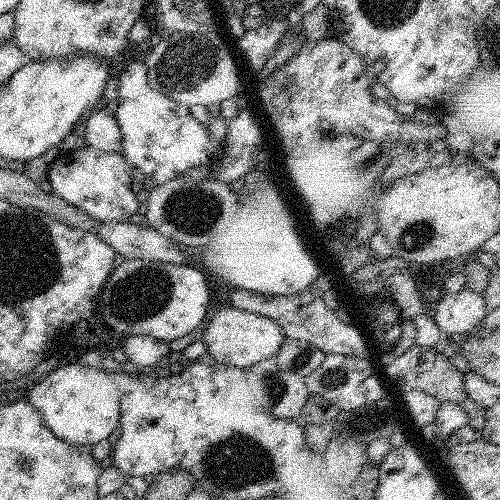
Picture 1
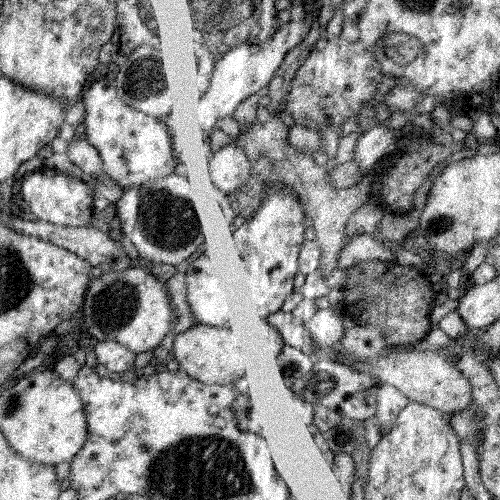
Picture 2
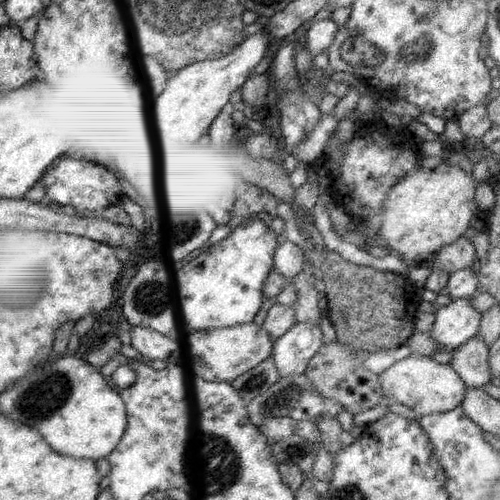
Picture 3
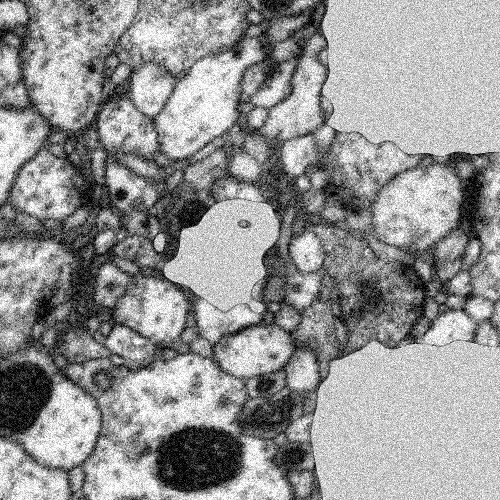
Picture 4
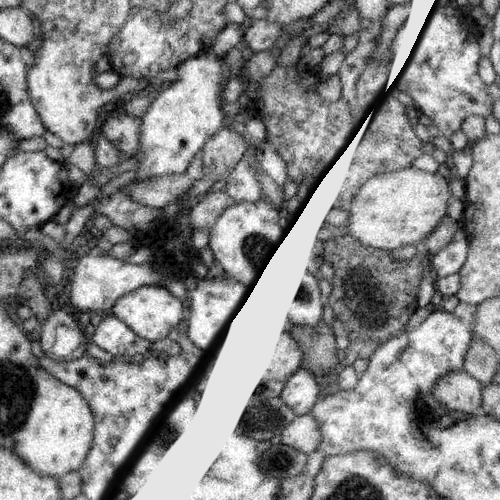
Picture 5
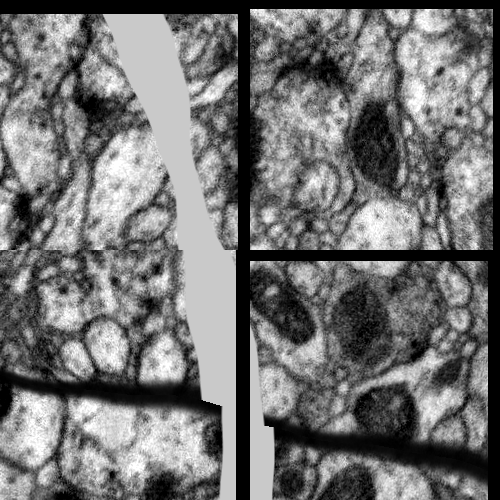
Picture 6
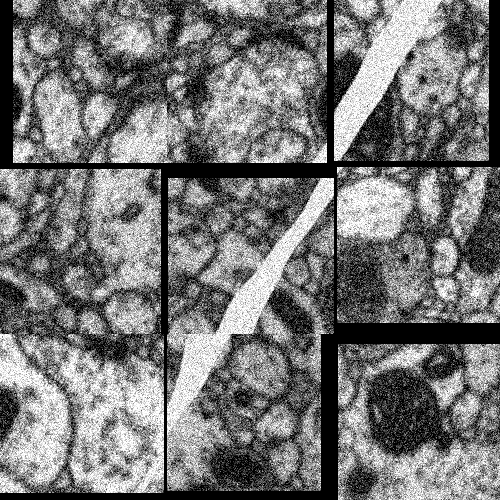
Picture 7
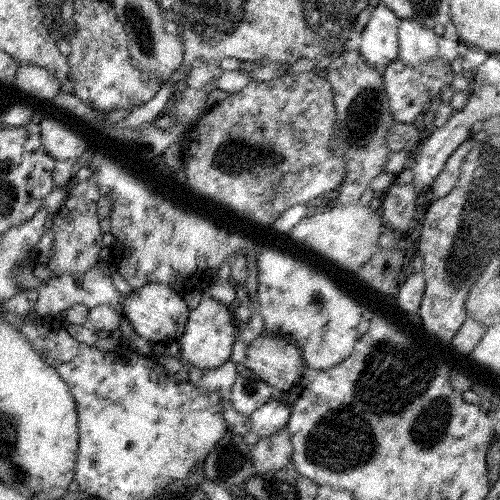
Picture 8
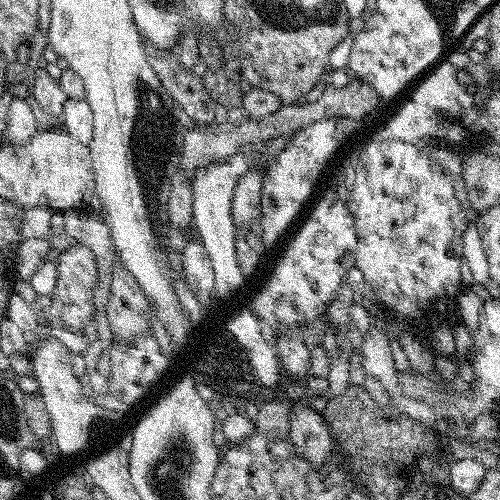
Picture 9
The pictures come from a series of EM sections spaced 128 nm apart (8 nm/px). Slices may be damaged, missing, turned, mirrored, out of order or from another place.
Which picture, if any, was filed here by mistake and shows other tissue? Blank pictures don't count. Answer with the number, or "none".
9

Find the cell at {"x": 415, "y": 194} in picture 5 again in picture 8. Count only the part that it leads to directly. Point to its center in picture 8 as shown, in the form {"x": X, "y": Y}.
{"x": 330, "y": 242}

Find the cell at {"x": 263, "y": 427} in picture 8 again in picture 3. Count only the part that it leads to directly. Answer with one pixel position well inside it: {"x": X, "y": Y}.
{"x": 291, "y": 351}

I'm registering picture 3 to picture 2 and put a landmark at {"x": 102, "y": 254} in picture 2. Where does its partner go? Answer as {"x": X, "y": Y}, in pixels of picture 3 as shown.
{"x": 136, "y": 246}

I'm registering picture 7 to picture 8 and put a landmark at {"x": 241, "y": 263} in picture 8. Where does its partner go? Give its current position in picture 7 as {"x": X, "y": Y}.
{"x": 212, "y": 290}

